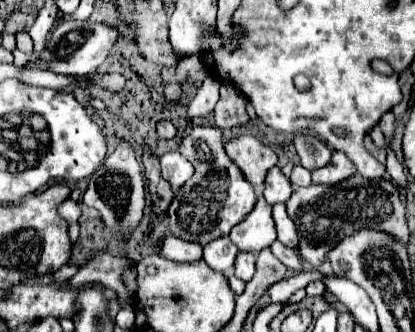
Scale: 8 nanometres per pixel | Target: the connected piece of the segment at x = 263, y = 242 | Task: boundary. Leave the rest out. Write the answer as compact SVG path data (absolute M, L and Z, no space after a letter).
M261 194L257 198L255 210L243 222L239 222L239 226L231 230L229 238L239 250L251 254L269 248L277 240L275 222L271 218L271 206L265 202Z

